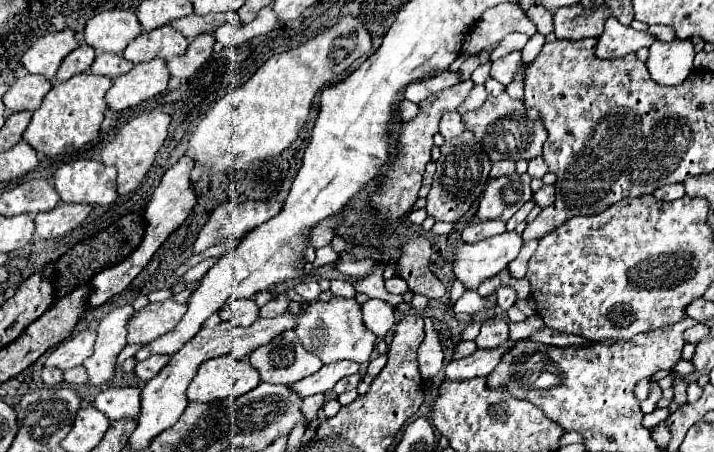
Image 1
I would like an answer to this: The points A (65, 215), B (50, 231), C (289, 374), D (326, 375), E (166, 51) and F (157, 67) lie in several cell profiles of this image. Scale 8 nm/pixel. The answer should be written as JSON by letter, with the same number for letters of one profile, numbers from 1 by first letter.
{"A":1,"B":1,"C":2,"D":3,"E":4,"F":5}

